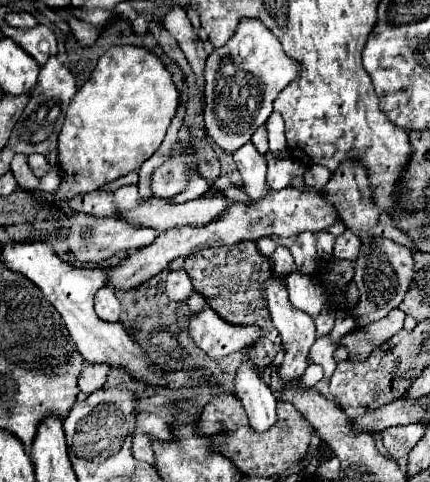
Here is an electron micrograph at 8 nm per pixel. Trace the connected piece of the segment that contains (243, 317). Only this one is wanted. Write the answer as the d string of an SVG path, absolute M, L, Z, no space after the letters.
M244 241L232 247L208 247L200 251L200 255L190 255L184 263L184 269L192 279L194 291L206 297L210 309L214 309L226 323L260 327L260 339L248 345L246 351L258 369L268 367L274 361L282 343L276 327L272 325L268 303L262 295L262 283L272 277L270 259L258 251L254 241Z

